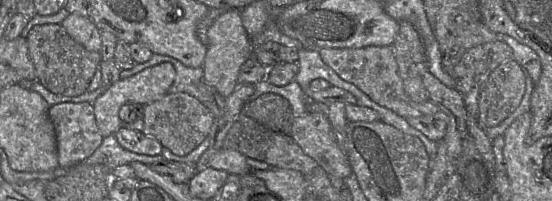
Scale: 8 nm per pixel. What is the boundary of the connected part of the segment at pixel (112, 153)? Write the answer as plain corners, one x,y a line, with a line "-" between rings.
109,135
103,138
101,145
91,156
80,163
102,164
111,171
117,166
129,165
132,162
140,162
149,166
163,159
160,154
149,156
126,150
117,142
115,135

